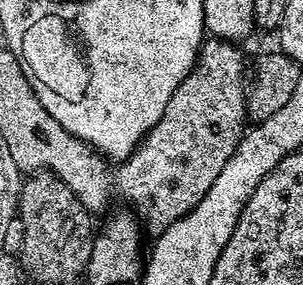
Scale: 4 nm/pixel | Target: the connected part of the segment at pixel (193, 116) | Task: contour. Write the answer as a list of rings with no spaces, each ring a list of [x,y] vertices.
[[[207,38],[198,51],[197,63],[178,91],[172,93],[160,121],[137,149],[117,164],[114,191],[124,202],[131,203],[126,205],[133,208],[151,236],[161,235],[172,221],[187,215],[212,189],[212,181],[220,177],[220,169],[228,165],[228,157],[232,157],[247,130],[248,63],[246,67],[240,48],[237,42]]]

